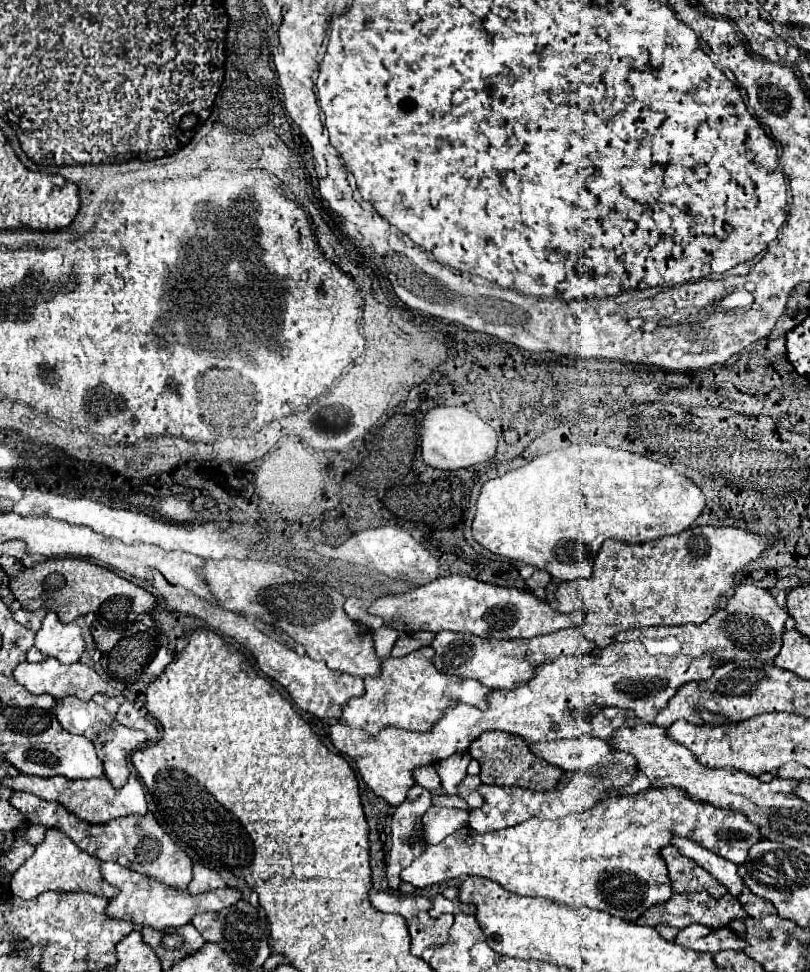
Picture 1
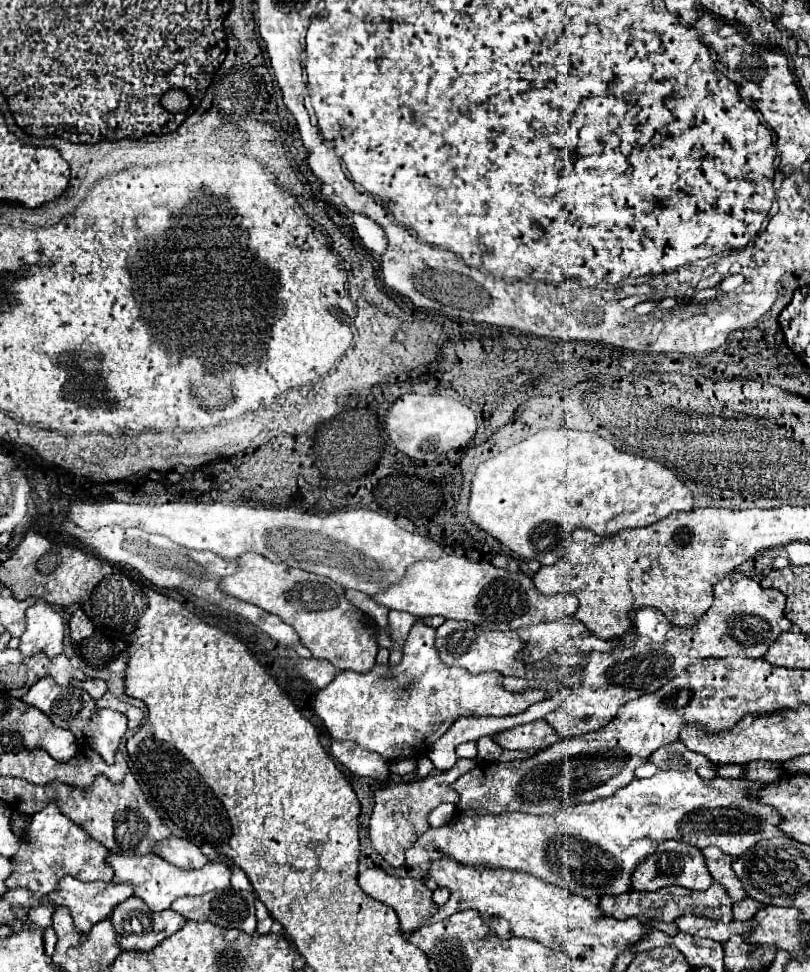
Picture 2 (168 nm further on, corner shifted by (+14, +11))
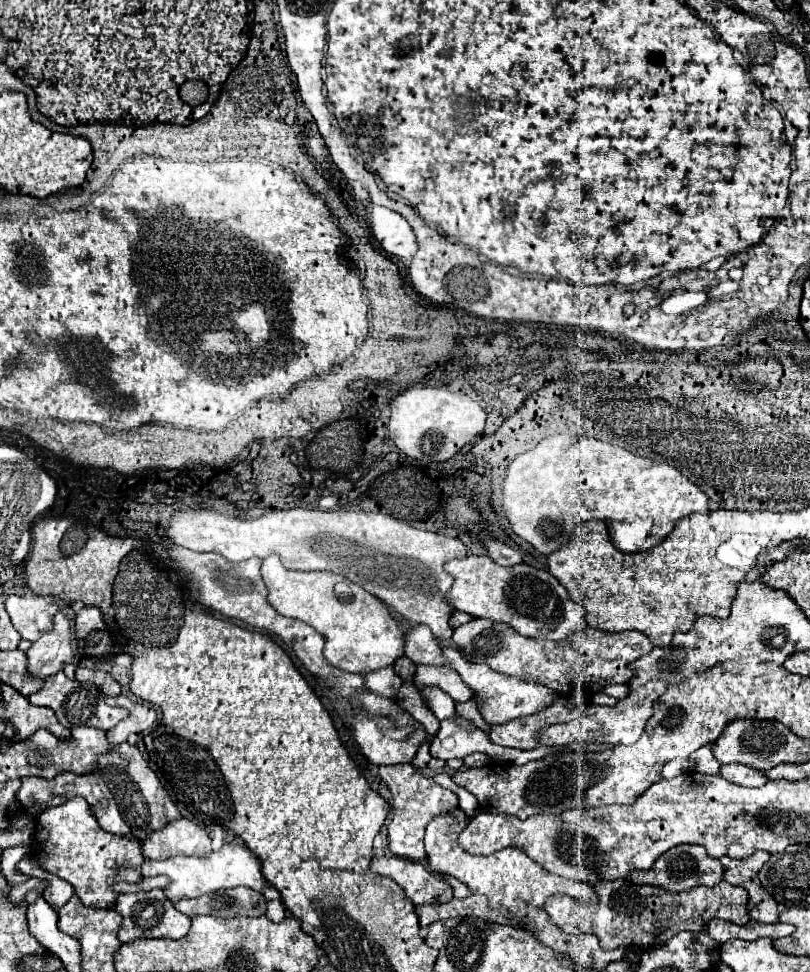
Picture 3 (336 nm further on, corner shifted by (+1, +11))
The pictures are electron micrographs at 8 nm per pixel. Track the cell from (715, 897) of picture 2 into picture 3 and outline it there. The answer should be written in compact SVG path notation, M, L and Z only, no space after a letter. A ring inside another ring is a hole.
M615 880L615 882L601 882L595 886L599 896L599 904L581 904L573 898L553 896L545 904L549 920L557 924L561 930L579 934L595 934L605 950L613 950L621 944L627 948L649 948L653 944L661 944L673 934L681 930L701 932L705 930L705 922L713 918L729 920L733 924L747 924L751 918L745 910L747 906L747 892L741 886L729 886L725 880L713 888L697 886L679 894L665 892L653 886L639 886L629 880Z

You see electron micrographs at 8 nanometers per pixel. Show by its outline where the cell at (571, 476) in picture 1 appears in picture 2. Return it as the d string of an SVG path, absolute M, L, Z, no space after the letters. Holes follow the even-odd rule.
M542 430L528 440L482 462L472 480L468 516L482 530L500 540L522 558L554 564L566 556L568 538L576 528L588 528L598 536L610 536L624 528L654 524L674 510L692 510L690 490L666 466L614 448L598 434L580 430Z

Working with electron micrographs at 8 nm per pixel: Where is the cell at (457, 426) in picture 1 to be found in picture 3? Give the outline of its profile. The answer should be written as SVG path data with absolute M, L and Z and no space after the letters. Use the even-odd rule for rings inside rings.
M409 388L407 392L395 396L391 400L391 418L389 418L389 436L397 444L401 452L415 460L423 462L445 462L449 460L457 450L461 450L467 442L471 442L477 434L481 434L485 428L485 410L471 400L463 392L449 392L445 388Z

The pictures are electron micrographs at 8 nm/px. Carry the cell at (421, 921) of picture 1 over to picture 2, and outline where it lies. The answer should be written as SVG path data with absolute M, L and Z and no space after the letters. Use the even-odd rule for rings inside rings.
M366 868L358 874L358 884L368 896L372 896L374 900L380 900L382 904L390 906L398 914L402 932L418 930L420 924L424 924L438 910L436 902L432 902L432 890L426 888L420 880L414 880L414 878L398 878L398 876L386 874L380 868Z

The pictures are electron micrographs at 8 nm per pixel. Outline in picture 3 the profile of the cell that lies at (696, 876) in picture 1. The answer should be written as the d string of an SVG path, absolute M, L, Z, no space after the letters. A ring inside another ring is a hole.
M681 844L677 848L671 848L665 854L661 854L649 870L635 870L631 874L631 882L659 886L667 892L683 892L683 890L689 890L695 886L709 886L711 888L711 886L719 884L721 880L723 880L723 868L721 868L719 860L709 856L705 852L705 848L693 846L693 844Z

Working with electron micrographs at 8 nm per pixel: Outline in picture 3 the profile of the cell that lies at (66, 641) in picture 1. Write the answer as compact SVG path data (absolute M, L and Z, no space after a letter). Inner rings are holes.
M59 610L53 618L53 628L45 632L37 642L27 650L29 672L37 678L47 678L63 670L63 664L73 662L71 650L71 626L67 616Z

